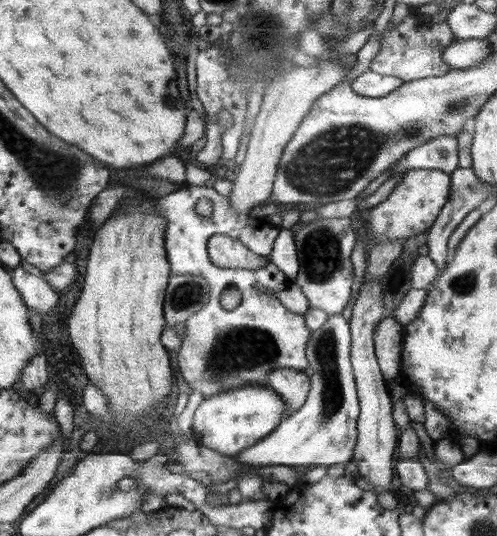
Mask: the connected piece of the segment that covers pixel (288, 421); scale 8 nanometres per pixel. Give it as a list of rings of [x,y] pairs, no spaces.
[[[342,315],[329,316],[324,326],[310,334],[304,354],[308,360],[311,387],[302,408],[295,413],[283,415],[271,434],[235,456],[236,460],[247,465],[235,476],[242,500],[258,500],[254,494],[262,494],[263,478],[260,473],[263,467],[311,464],[329,467],[352,460],[358,437],[356,428],[359,400],[351,364],[351,334],[348,324]]]

